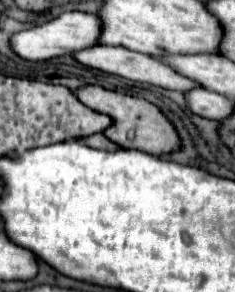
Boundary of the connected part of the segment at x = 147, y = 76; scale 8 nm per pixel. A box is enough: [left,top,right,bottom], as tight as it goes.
[74,44,200,92]

